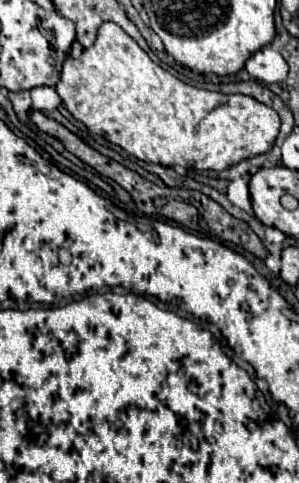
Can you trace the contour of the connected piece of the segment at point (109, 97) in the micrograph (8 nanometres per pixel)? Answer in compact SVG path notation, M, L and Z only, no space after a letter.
M112 21L100 25L94 45L84 49L80 57L82 59L72 57L70 53L66 55L60 81L54 87L64 107L72 113L72 117L82 121L90 133L104 137L142 161L158 165L182 165L198 171L222 171L252 155L266 153L274 145L274 139L280 131L280 117L268 105L240 93L222 95L182 83L172 73L156 65L128 33L122 33L122 29L118 29L118 25Z

